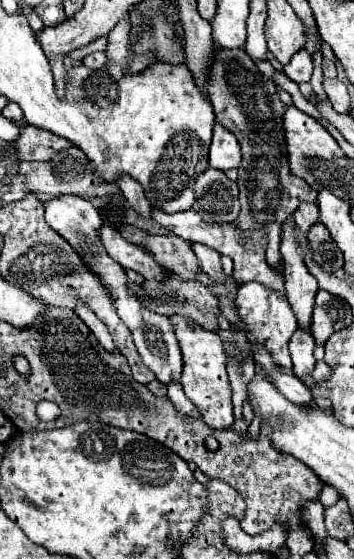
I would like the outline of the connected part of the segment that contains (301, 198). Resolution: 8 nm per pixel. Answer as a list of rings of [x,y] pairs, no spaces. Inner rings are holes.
[[[214,46],[214,78],[210,80],[210,102],[214,106],[216,120],[230,130],[242,148],[242,162],[238,166],[240,188],[240,230],[262,230],[268,234],[266,258],[276,272],[282,272],[280,256],[280,232],[282,220],[292,216],[302,202],[316,202],[318,192],[304,180],[288,170],[286,140],[282,134],[282,110],[284,104],[278,96],[278,86],[256,74],[256,64],[244,50],[222,50]]]

